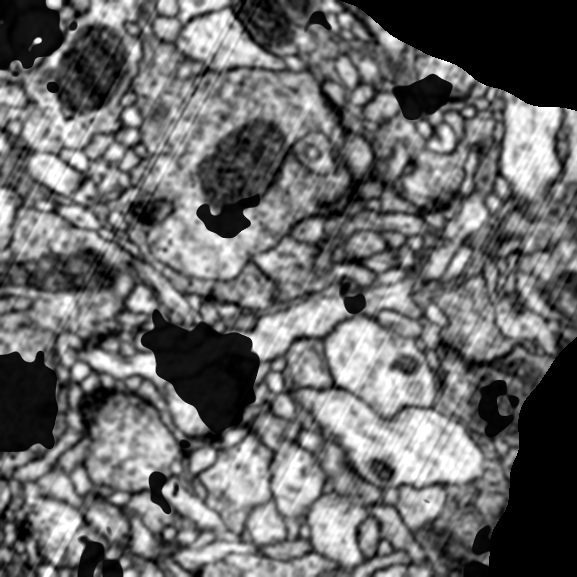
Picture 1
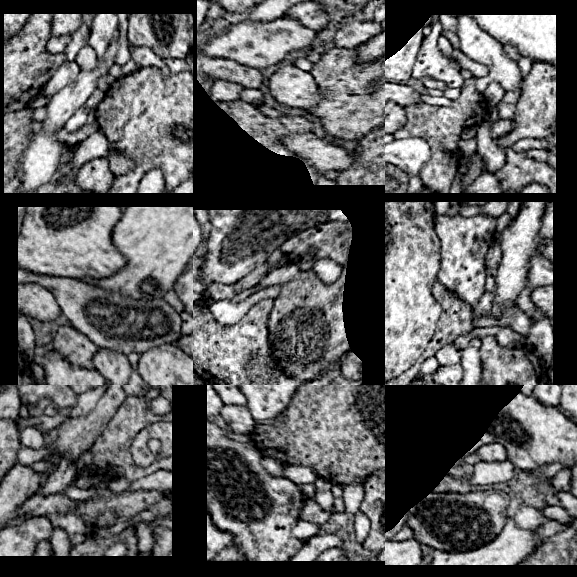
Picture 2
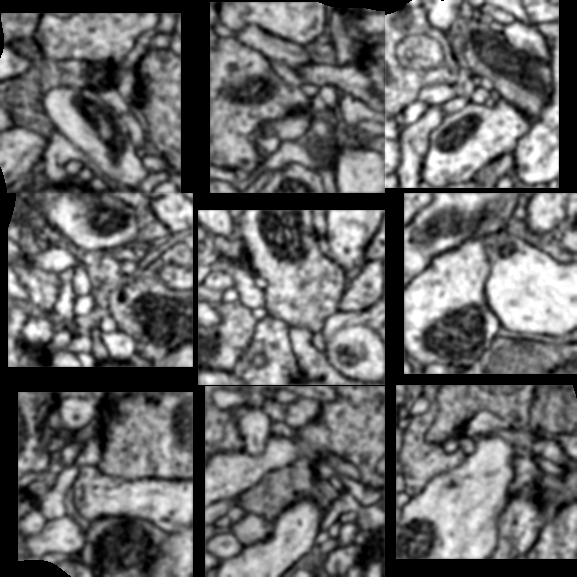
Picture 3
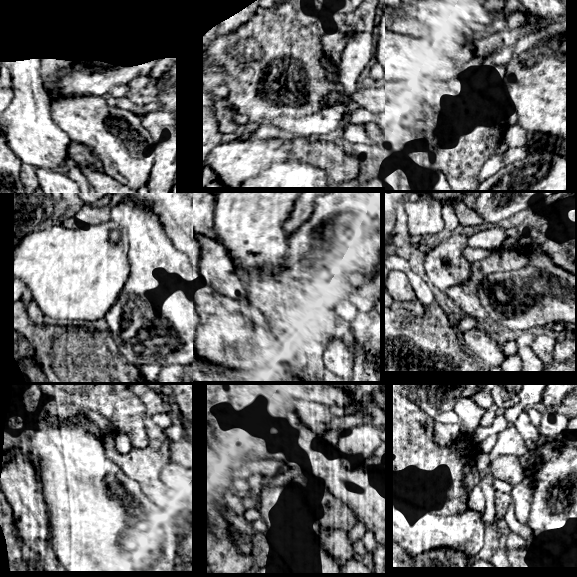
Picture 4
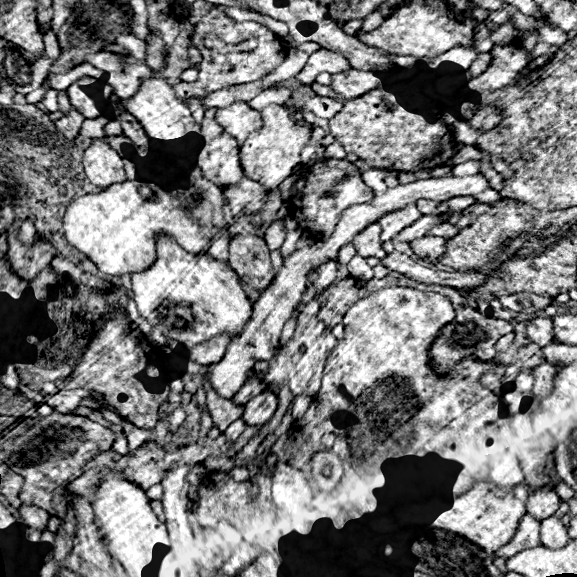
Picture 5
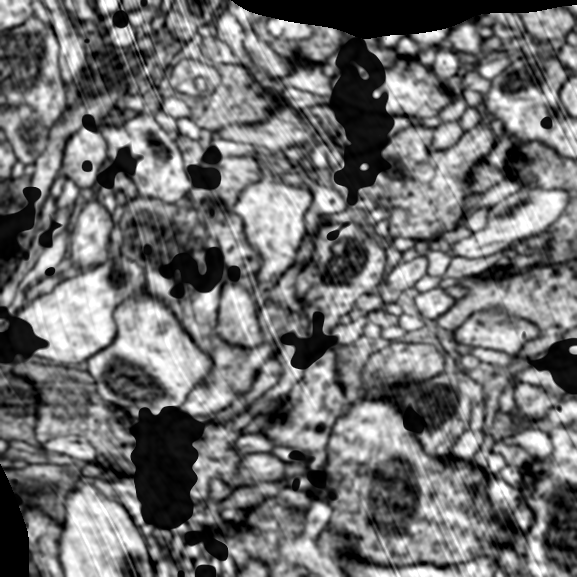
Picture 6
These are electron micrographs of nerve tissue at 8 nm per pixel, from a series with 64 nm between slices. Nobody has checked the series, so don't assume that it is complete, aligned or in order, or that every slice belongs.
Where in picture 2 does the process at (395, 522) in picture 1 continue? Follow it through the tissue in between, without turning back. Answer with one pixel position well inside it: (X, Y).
(188, 324)

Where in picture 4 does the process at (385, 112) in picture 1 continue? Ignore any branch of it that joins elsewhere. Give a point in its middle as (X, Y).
(336, 543)

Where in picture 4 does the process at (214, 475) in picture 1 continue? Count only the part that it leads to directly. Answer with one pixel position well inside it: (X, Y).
(253, 201)

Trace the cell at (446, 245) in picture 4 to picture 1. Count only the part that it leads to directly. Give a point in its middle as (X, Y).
(142, 299)

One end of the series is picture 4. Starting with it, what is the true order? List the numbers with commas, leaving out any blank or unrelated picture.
4, 3, 6, 2, 5, 1

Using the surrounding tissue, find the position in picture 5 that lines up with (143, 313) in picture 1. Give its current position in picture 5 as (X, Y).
(421, 241)

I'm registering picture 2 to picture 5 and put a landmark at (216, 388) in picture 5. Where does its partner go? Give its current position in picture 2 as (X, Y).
(540, 181)

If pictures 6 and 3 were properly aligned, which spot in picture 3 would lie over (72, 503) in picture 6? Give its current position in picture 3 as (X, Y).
(486, 495)

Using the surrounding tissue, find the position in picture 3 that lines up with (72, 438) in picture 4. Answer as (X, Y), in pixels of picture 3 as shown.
(495, 439)

